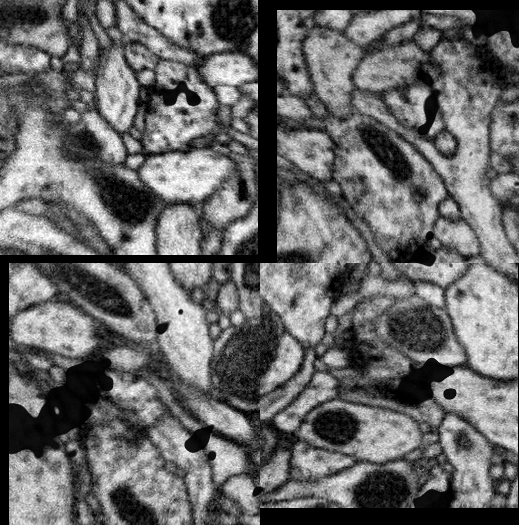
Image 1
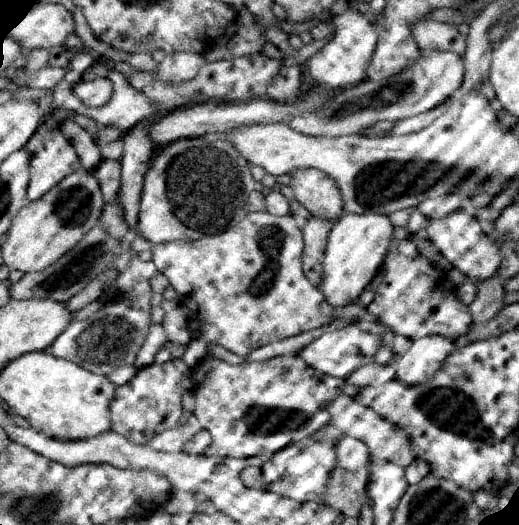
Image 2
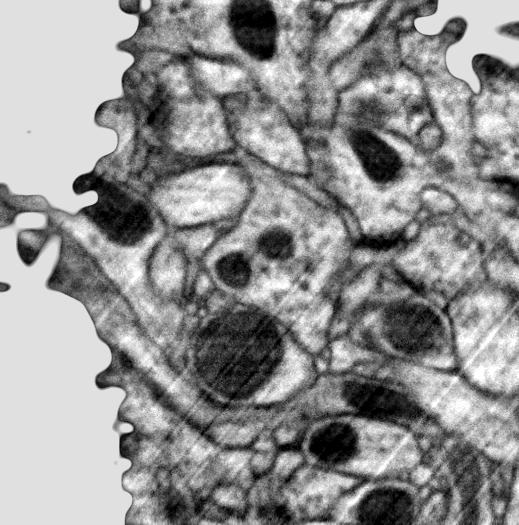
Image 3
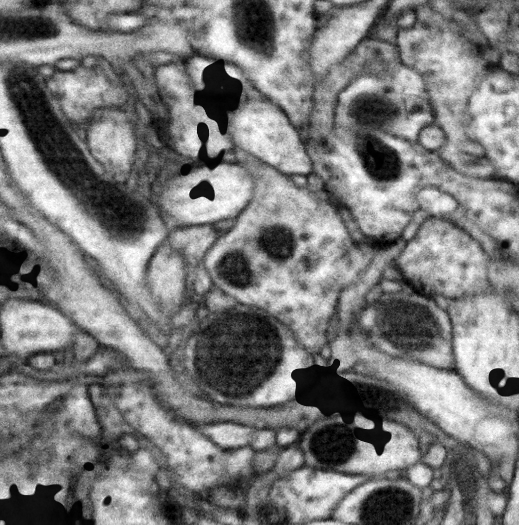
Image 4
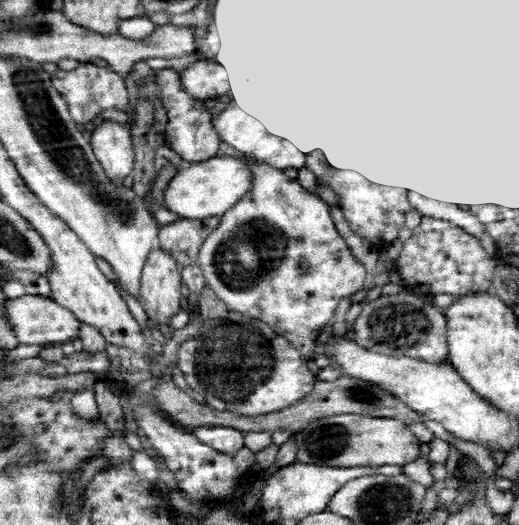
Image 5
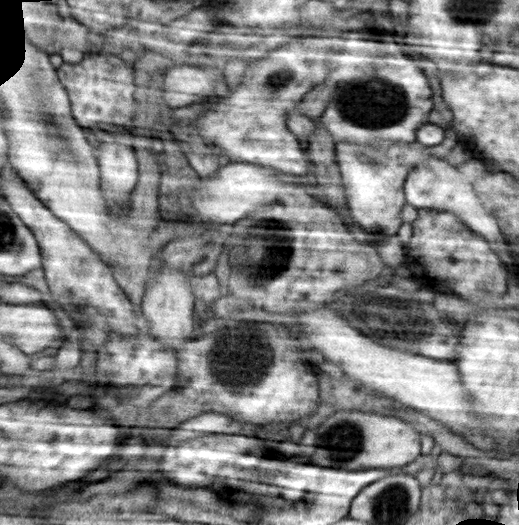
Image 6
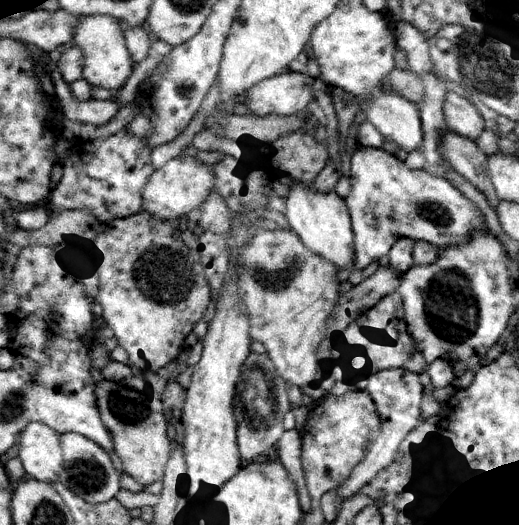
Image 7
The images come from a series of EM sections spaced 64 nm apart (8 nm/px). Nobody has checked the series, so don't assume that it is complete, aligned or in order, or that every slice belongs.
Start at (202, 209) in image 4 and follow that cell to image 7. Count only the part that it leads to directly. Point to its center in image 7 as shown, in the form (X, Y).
(322, 224)

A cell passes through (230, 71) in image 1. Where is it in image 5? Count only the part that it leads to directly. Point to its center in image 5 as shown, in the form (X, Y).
(206, 80)

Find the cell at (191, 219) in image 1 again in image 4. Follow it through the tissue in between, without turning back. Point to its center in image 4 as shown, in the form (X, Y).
(166, 275)

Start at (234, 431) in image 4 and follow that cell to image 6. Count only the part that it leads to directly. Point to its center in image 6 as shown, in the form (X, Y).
(209, 423)

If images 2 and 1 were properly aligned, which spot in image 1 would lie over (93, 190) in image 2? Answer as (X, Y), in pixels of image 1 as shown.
(308, 421)

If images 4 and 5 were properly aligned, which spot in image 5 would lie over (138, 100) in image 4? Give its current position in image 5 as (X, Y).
(139, 102)

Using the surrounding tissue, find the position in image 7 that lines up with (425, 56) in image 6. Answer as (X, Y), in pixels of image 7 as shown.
(515, 336)

